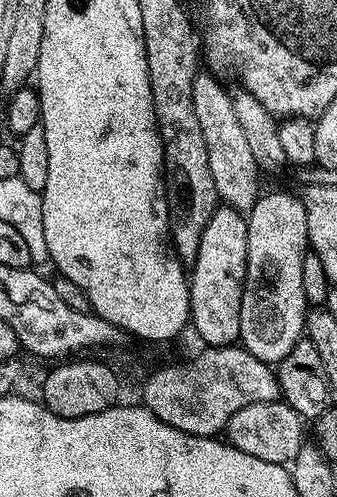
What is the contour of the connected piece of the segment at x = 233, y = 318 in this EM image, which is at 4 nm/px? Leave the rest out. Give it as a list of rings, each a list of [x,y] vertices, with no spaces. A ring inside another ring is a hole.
[[[227,206],[217,207],[212,213],[206,230],[202,232],[202,243],[198,258],[190,265],[190,324],[210,348],[221,348],[236,344],[240,339],[240,315],[242,314],[242,290],[246,278],[246,238],[248,221],[245,213]]]

